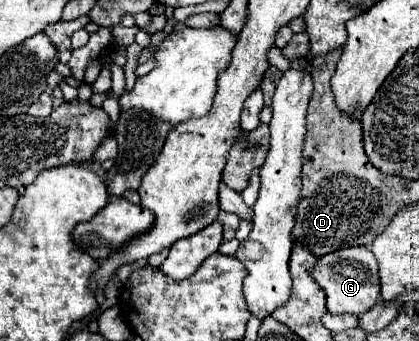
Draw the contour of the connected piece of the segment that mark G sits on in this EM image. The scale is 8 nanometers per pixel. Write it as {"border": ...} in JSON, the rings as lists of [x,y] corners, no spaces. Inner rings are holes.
{"border":[[[347,247],[321,257],[313,269],[313,277],[319,279],[319,285],[327,293],[327,311],[333,315],[361,315],[367,313],[379,301],[377,261],[367,247]]]}

